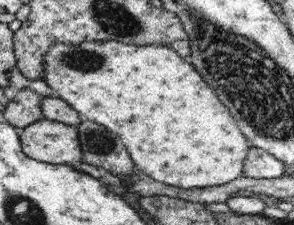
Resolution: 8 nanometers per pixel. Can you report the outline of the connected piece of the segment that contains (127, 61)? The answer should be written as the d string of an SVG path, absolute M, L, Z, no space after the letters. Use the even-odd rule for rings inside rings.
M87 41L81 45L57 43L47 51L45 81L58 98L69 103L82 118L115 131L131 153L135 169L145 171L165 185L203 189L227 185L245 176L245 159L252 146L213 89L207 87L193 65L181 63L176 51L162 45L137 47L117 41Z

